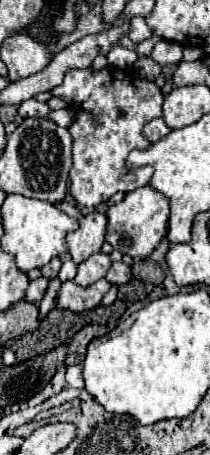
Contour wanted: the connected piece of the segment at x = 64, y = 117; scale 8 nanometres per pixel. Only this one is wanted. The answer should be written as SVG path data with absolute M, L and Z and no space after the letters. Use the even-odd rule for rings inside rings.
M64 107L64 109L58 109L58 111L50 111L50 115L48 115L56 125L60 125L60 127L68 127L70 123L72 123L72 111L68 109L68 107Z

